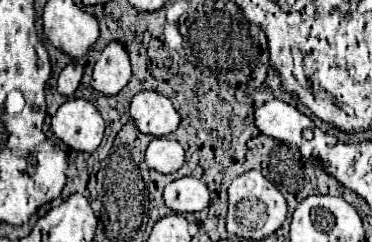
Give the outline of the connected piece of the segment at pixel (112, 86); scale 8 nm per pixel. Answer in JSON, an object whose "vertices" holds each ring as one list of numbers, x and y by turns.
{"vertices":[[109,42,101,52,91,76,91,88,105,96,121,92,131,78,131,64,125,48,119,42]]}

